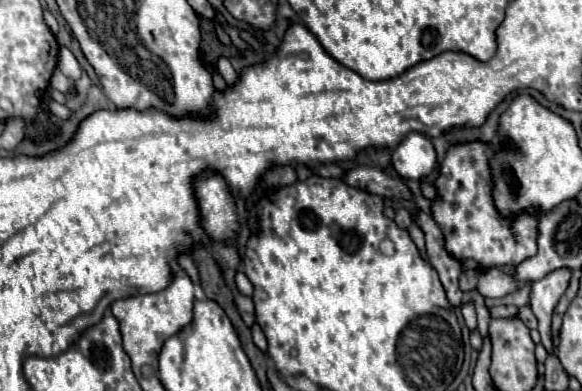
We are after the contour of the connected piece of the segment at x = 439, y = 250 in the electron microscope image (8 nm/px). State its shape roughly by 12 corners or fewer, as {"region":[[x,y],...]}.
{"region":[[419,211],[429,263],[453,307],[461,305],[461,261],[445,249],[439,225]]}

